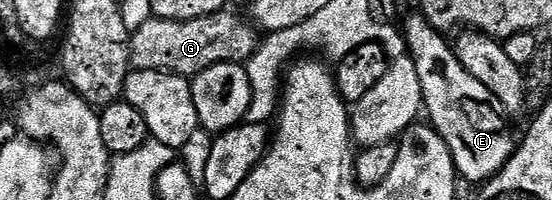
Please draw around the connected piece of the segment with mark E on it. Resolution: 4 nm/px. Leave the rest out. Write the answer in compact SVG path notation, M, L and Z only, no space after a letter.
M422 16L406 19L405 39L406 49L409 51L409 57L414 60L417 68L417 76L421 80L423 89L423 104L425 114L428 114L430 125L443 137L445 144L451 149L451 155L455 161L455 173L460 179L467 182L479 182L486 184L503 169L503 165L511 159L517 145L517 138L511 135L511 130L507 127L509 115L507 109L461 64L461 60L455 55L452 43L446 42L444 35L435 30L427 23L427 19Z

